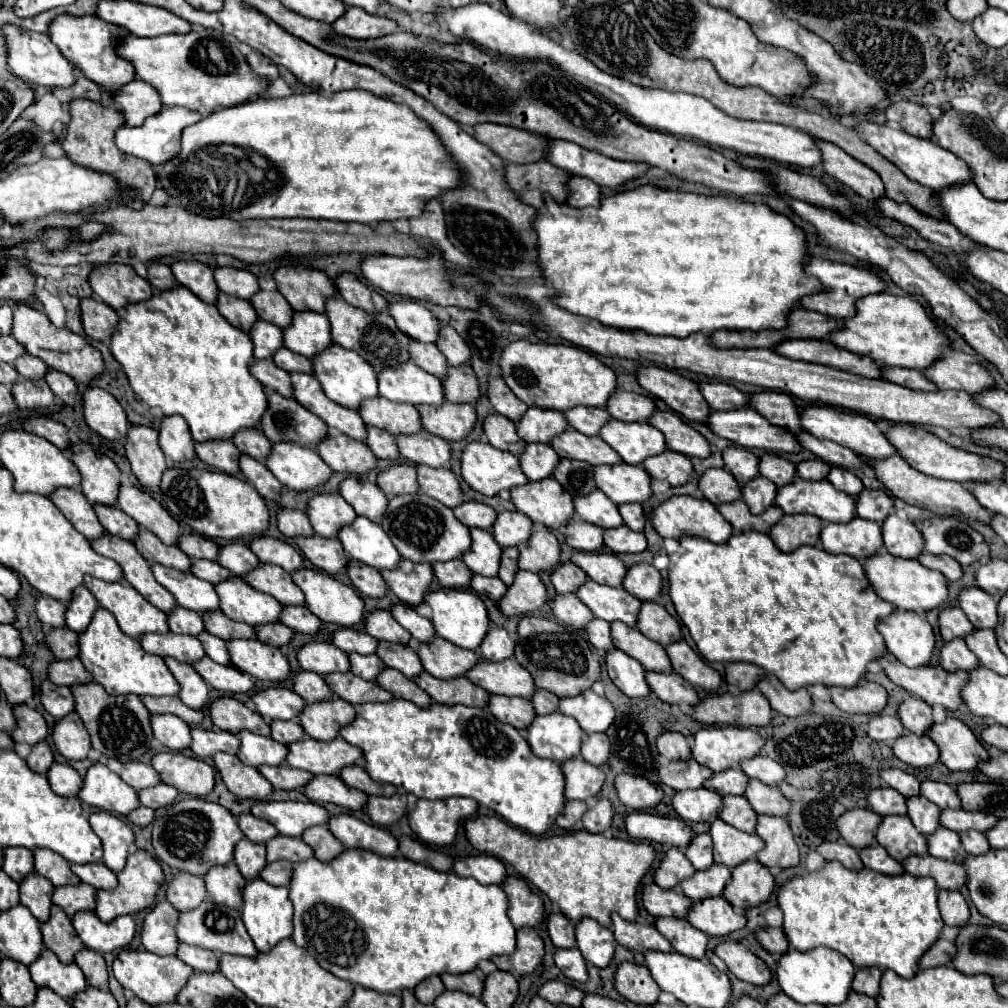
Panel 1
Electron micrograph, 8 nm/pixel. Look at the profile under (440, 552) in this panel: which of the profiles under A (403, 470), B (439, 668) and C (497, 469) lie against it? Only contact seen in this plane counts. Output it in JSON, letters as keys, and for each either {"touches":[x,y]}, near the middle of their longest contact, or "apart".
{"A":{"touches":[403,494]},"B":"apart","C":"apart"}

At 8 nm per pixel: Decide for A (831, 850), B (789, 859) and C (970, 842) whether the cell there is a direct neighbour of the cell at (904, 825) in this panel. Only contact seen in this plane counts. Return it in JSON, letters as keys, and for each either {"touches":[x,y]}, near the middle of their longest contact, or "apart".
{"A":"apart","B":"apart","C":"apart"}

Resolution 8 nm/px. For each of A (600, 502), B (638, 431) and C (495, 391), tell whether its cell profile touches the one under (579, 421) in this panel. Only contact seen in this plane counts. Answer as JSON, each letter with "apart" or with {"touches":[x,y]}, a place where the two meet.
{"A":"apart","B":{"touches":[603,425]},"C":"apart"}

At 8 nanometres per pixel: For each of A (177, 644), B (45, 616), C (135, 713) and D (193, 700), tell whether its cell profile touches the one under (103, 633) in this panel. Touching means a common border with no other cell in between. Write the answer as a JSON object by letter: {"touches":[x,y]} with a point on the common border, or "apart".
{"A":{"touches":[148,651]},"B":"apart","C":{"touches":[110,693]},"D":{"touches":[172,675]}}

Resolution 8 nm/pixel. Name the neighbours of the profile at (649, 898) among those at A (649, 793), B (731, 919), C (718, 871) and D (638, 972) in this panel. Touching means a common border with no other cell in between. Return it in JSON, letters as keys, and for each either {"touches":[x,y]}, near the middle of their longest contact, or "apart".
{"A":"apart","B":{"touches":[689,908]},"C":{"touches":[685,895]},"D":"apart"}

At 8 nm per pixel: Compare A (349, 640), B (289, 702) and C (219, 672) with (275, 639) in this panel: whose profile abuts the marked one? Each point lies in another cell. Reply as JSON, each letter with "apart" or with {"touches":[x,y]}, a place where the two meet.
{"A":"apart","B":"apart","C":"apart"}

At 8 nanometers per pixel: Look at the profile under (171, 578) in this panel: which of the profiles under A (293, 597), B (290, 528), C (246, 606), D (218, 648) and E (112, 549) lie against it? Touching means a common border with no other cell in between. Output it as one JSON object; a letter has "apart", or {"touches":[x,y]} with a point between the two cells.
{"A":"apart","B":"apart","C":{"touches":[217,596]},"D":"apart","E":{"touches":[162,585]}}

